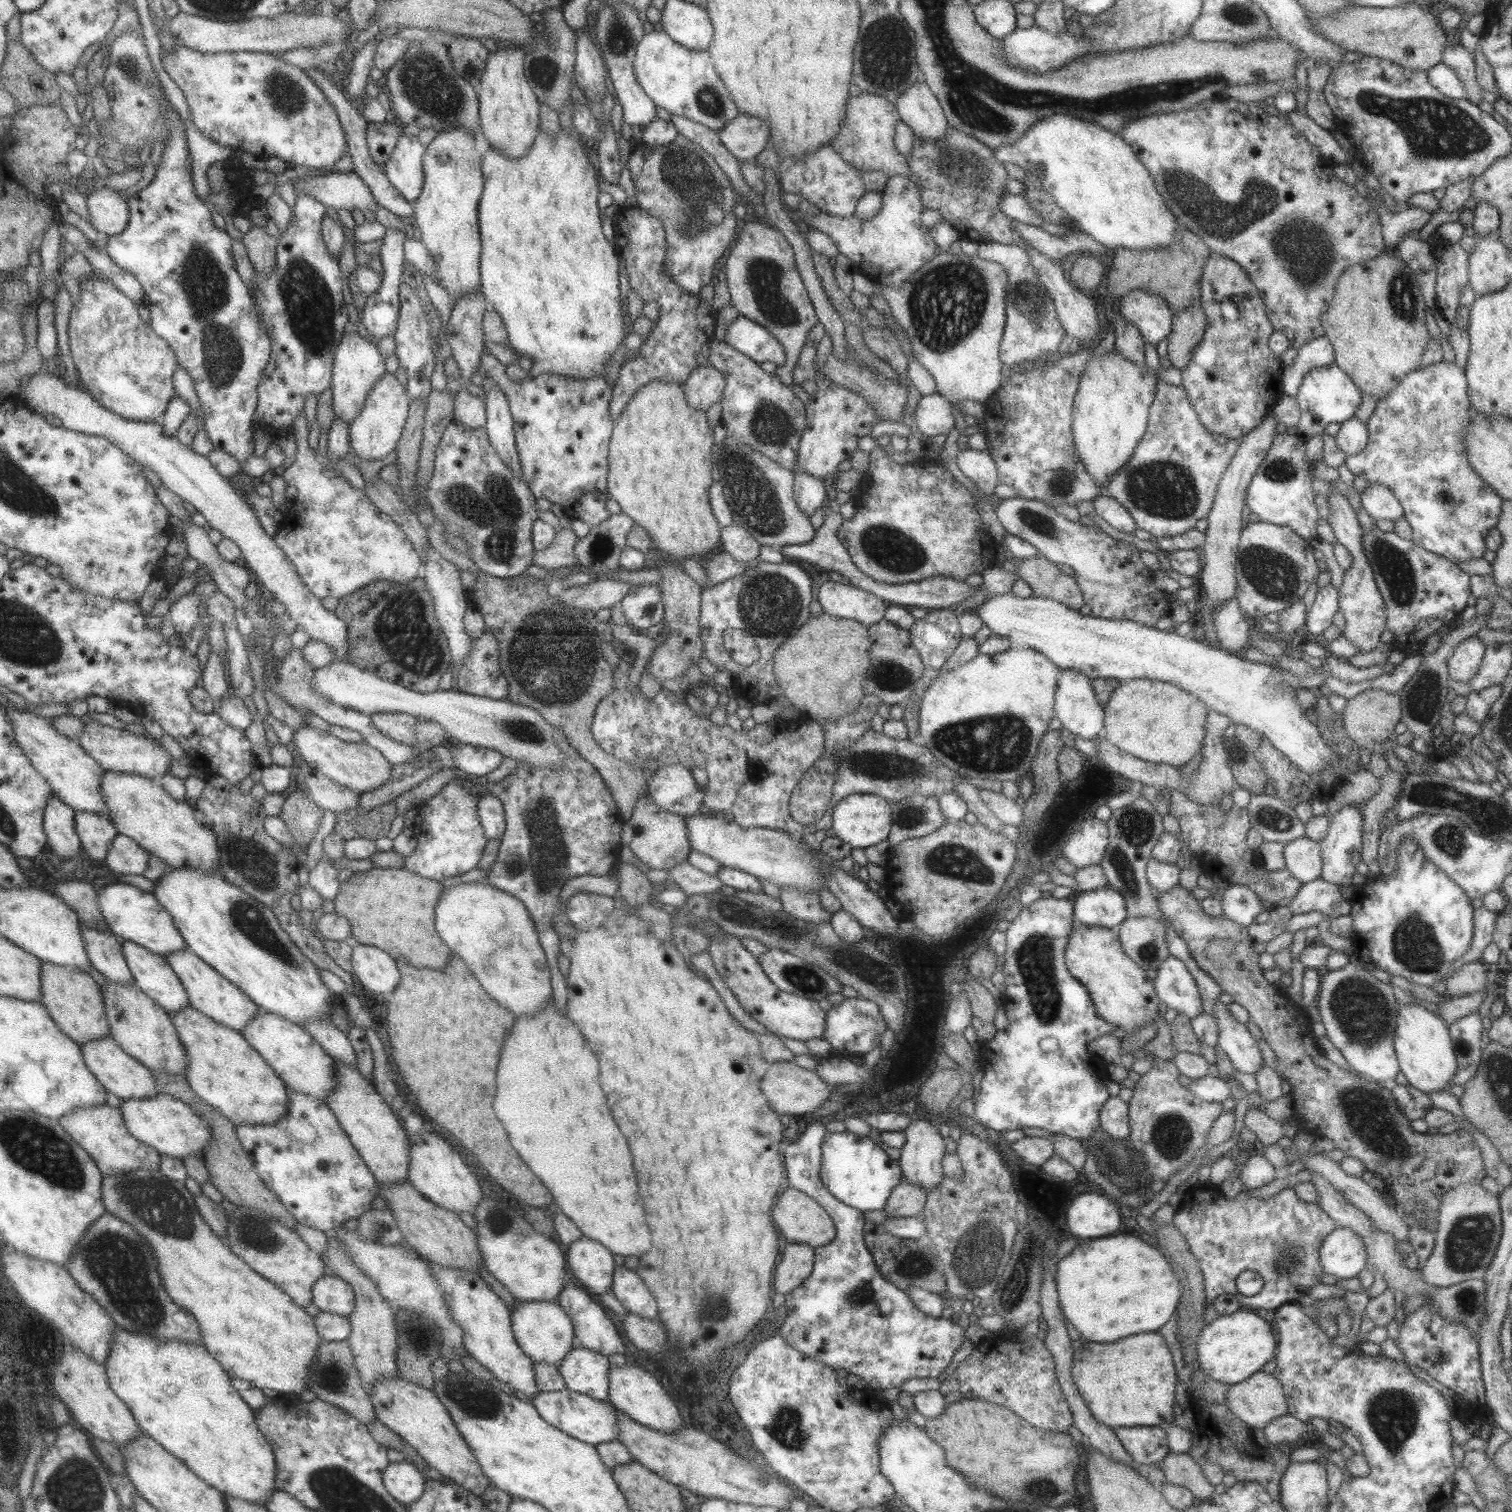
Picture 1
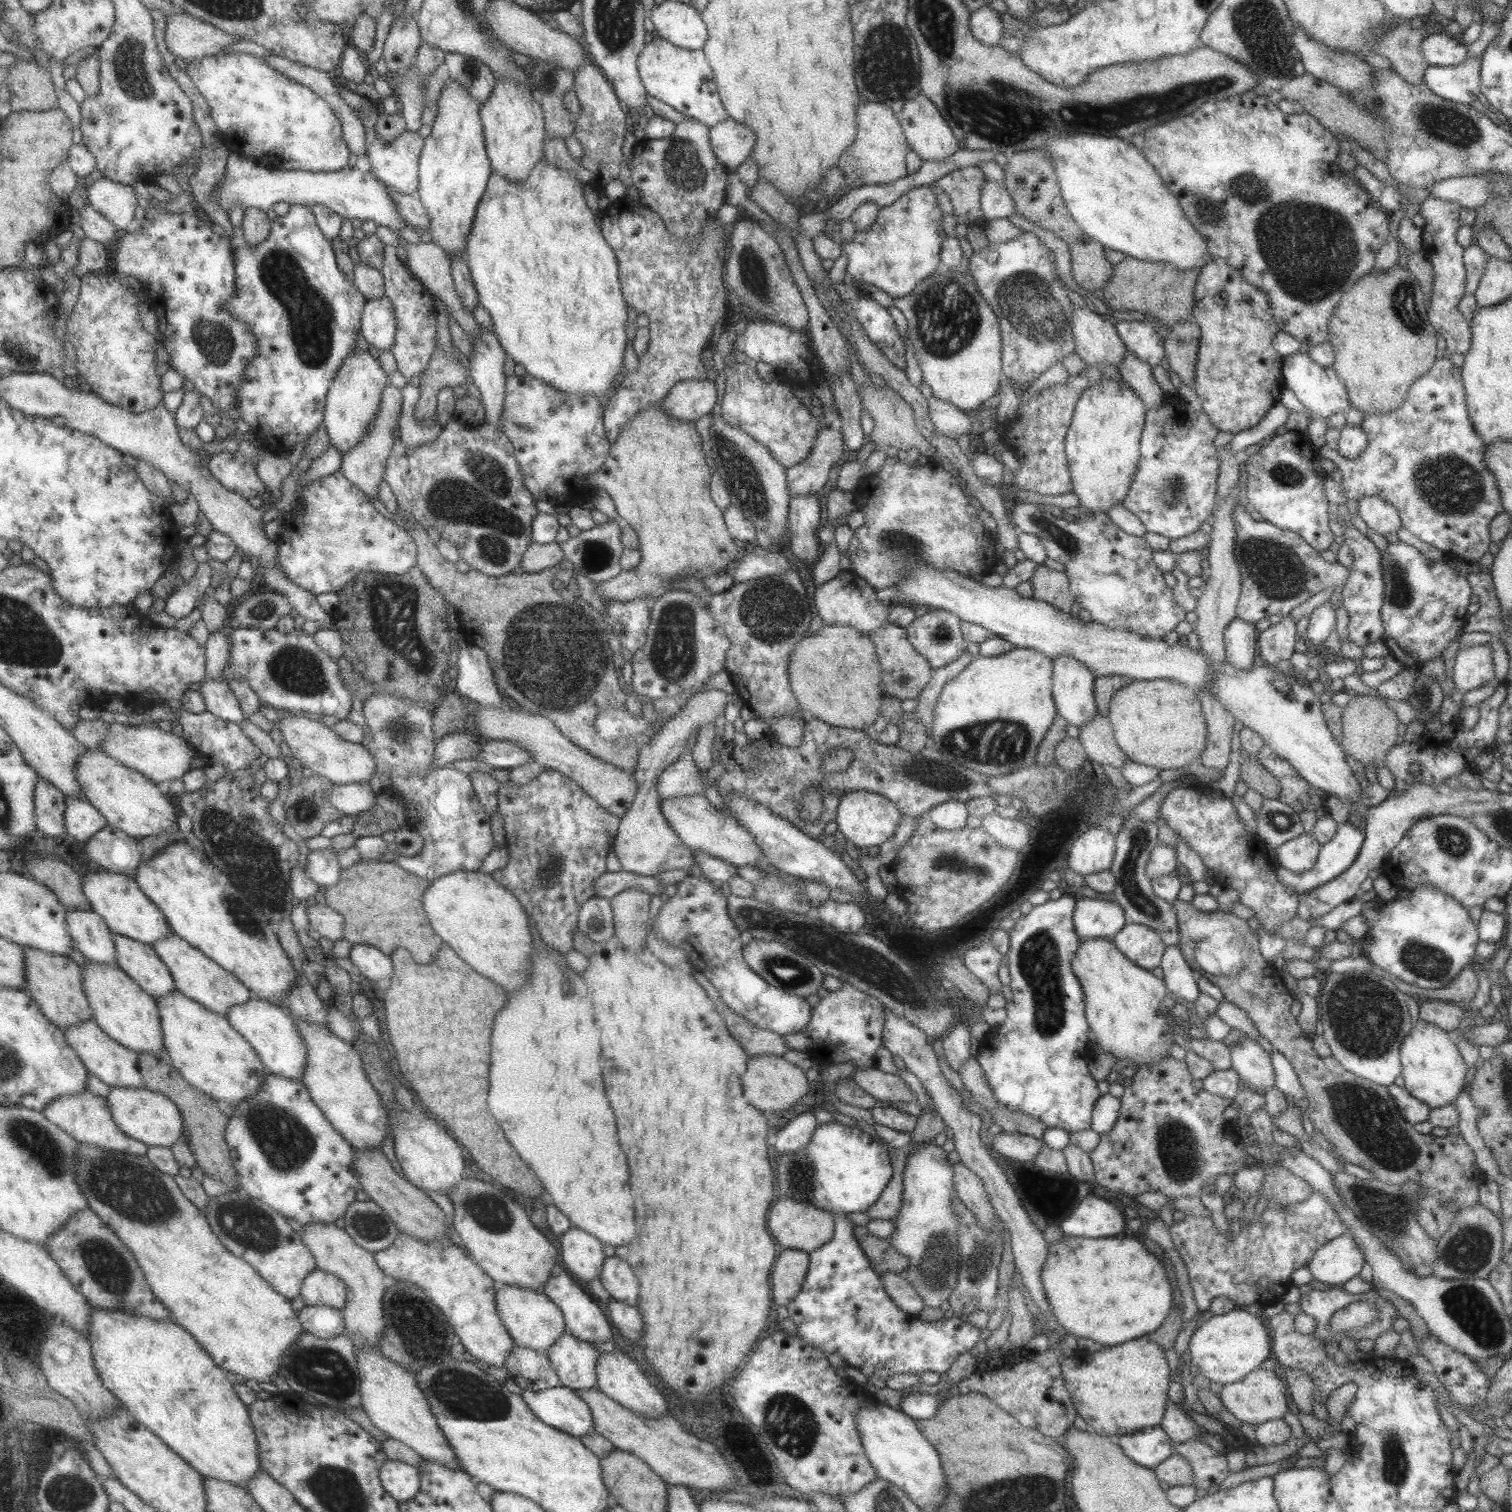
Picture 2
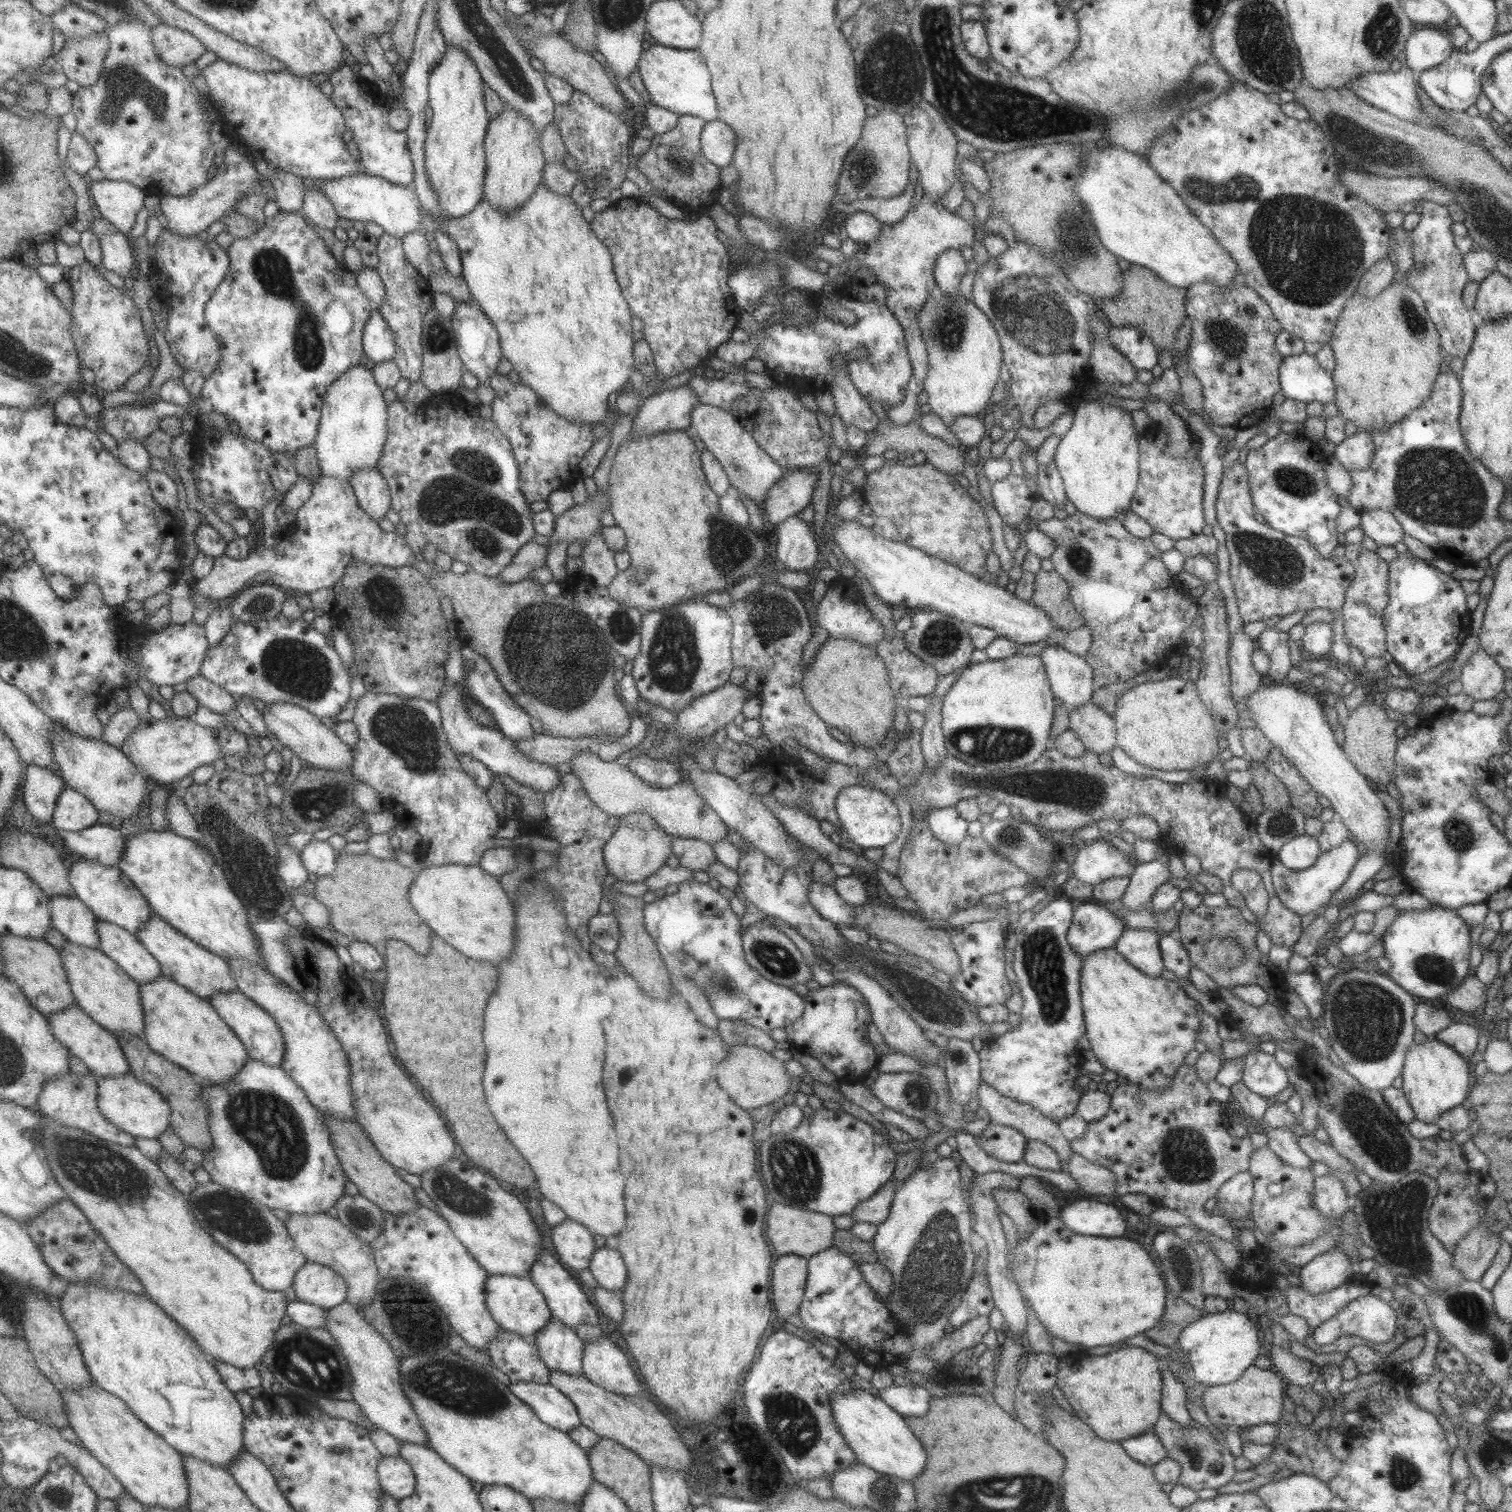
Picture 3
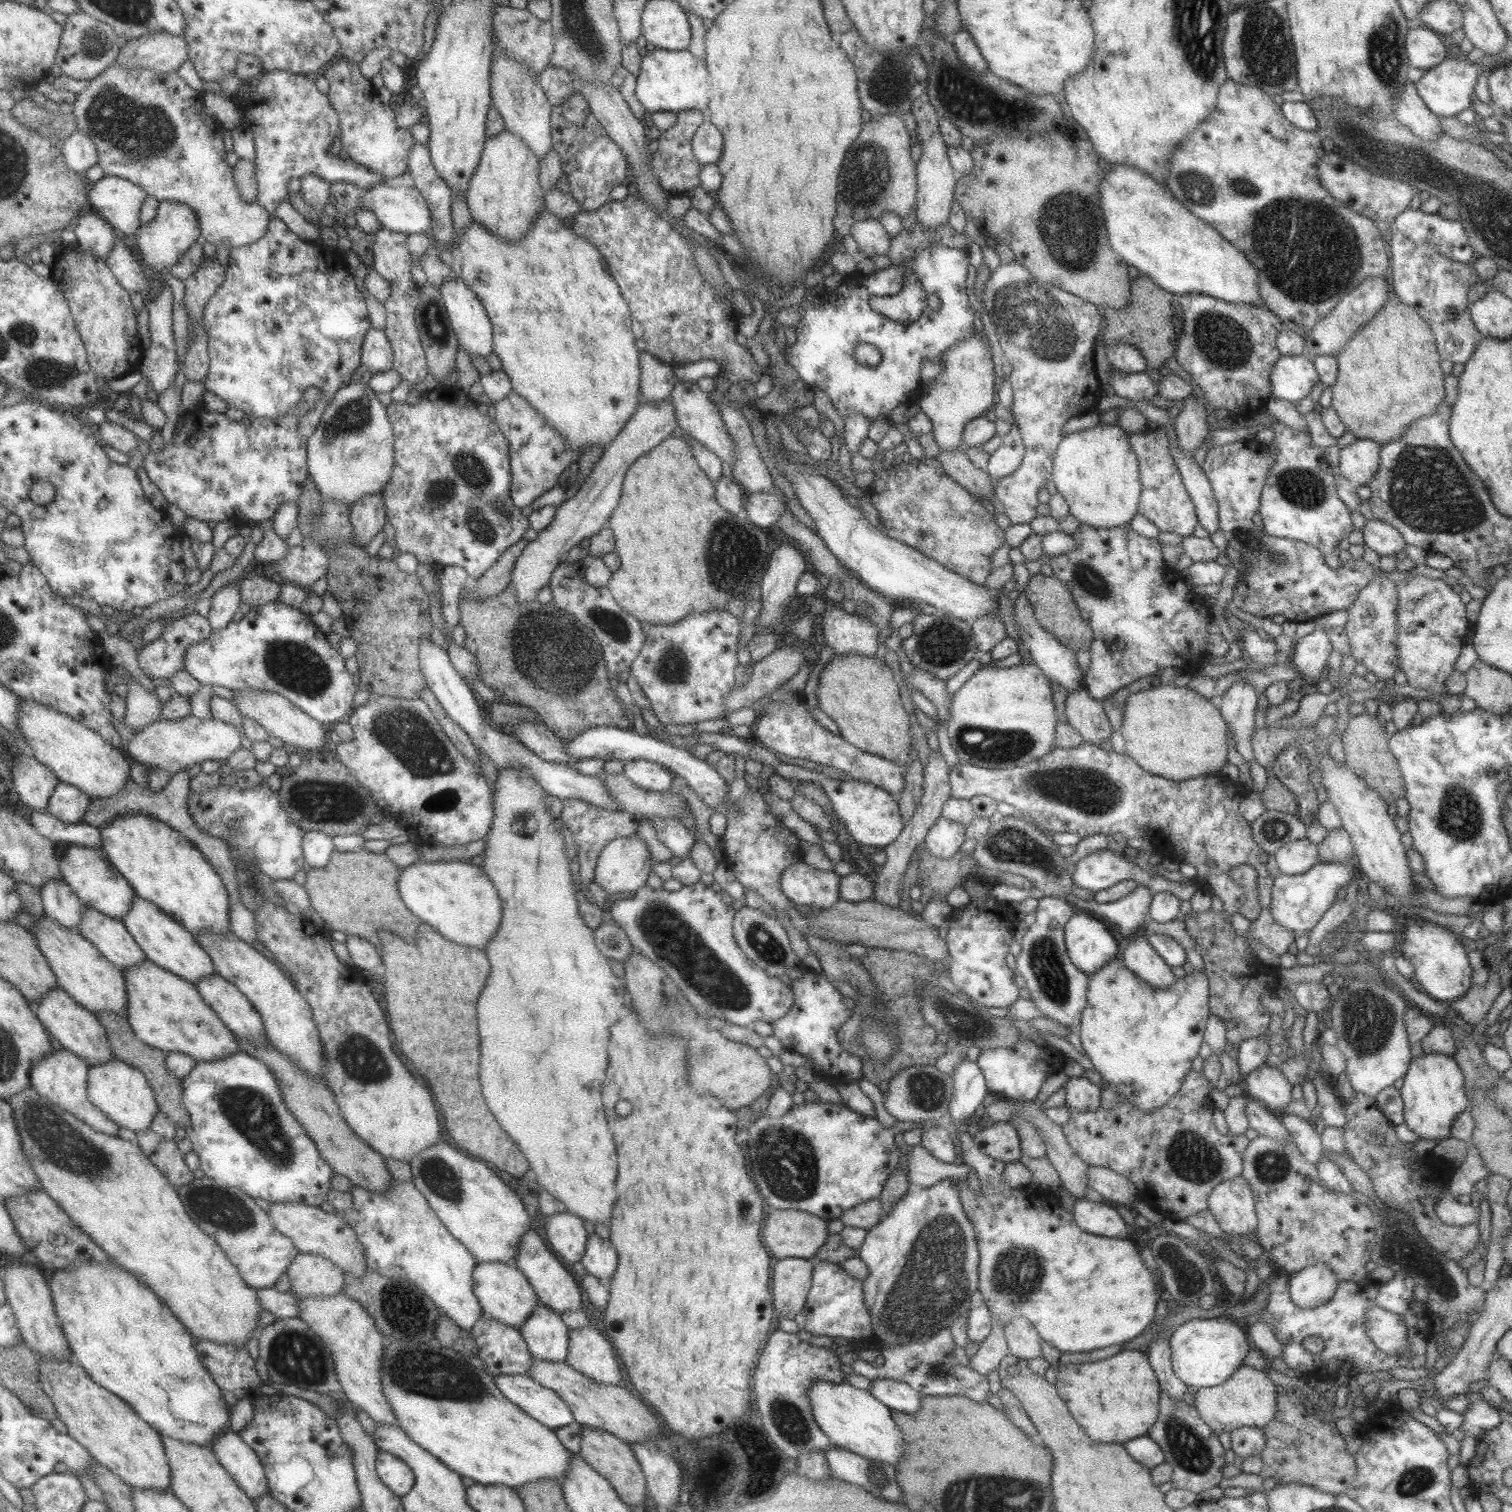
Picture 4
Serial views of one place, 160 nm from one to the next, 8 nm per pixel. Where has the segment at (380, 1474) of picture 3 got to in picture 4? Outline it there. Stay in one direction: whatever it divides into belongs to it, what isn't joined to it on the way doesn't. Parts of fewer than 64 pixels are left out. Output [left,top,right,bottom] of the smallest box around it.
[375,1451,414,1497]

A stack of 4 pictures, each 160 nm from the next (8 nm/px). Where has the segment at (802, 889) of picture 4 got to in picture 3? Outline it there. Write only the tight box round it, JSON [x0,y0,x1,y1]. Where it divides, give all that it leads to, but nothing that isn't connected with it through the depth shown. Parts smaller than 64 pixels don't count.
[807,882,858,927]

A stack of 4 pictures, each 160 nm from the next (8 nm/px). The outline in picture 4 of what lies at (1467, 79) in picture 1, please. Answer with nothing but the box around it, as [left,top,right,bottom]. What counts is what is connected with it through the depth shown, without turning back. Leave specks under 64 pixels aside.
[1405,24,1445,73]

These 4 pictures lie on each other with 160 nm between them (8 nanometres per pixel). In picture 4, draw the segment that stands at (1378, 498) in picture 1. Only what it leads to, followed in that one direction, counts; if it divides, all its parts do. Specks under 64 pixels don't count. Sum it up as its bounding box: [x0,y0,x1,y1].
[1361,520,1406,556]

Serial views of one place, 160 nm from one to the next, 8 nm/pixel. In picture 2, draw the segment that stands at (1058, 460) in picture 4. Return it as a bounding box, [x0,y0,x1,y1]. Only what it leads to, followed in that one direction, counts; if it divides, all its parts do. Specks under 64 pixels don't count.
[1064,379,1145,513]

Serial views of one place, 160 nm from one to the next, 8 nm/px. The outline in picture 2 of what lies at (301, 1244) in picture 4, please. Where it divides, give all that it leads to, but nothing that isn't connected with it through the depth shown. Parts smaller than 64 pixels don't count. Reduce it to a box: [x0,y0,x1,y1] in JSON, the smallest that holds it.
[299,1223,387,1352]

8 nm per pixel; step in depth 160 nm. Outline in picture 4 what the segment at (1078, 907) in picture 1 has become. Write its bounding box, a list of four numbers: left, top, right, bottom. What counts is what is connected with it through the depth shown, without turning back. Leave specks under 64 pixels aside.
[1064,911,1117,976]

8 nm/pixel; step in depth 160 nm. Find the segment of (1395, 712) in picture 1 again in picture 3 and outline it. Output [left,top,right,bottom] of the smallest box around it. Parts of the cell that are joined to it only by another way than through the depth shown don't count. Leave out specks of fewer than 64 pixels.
[1341,699,1398,786]

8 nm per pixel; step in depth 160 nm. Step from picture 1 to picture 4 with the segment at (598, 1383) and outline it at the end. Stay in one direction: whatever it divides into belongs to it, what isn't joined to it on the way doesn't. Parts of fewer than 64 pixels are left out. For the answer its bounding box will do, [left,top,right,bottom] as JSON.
[517,1303,568,1362]

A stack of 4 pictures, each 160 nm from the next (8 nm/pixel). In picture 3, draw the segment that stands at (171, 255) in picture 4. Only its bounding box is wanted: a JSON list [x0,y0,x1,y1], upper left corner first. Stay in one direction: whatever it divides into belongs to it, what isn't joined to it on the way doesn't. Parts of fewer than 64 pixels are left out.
[162,147,262,236]

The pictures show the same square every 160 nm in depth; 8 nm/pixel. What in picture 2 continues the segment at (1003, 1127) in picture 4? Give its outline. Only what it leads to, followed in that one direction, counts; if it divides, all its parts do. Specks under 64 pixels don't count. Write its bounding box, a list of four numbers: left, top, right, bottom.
[990,1131,1044,1162]

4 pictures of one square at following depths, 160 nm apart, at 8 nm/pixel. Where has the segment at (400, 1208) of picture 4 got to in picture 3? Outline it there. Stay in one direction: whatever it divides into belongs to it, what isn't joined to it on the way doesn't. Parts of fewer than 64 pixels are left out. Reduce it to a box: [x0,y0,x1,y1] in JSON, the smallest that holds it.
[368,1203,501,1350]

